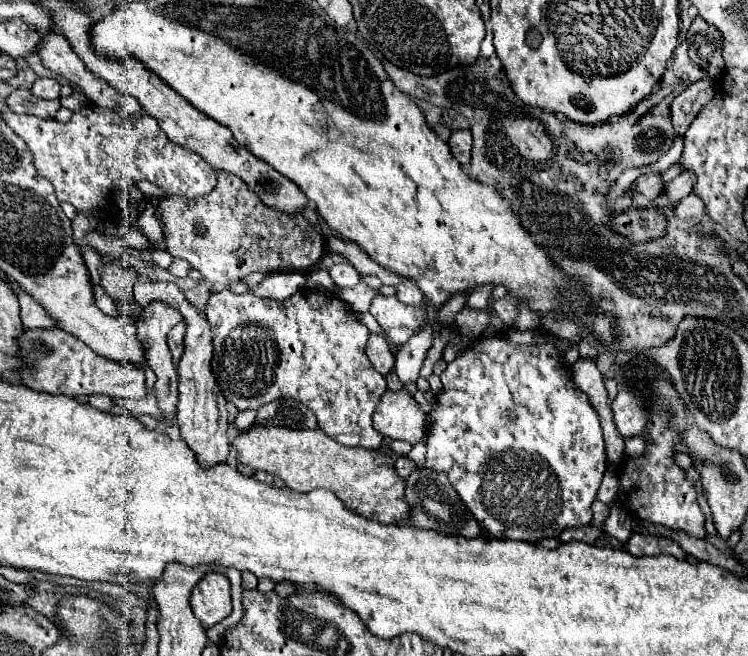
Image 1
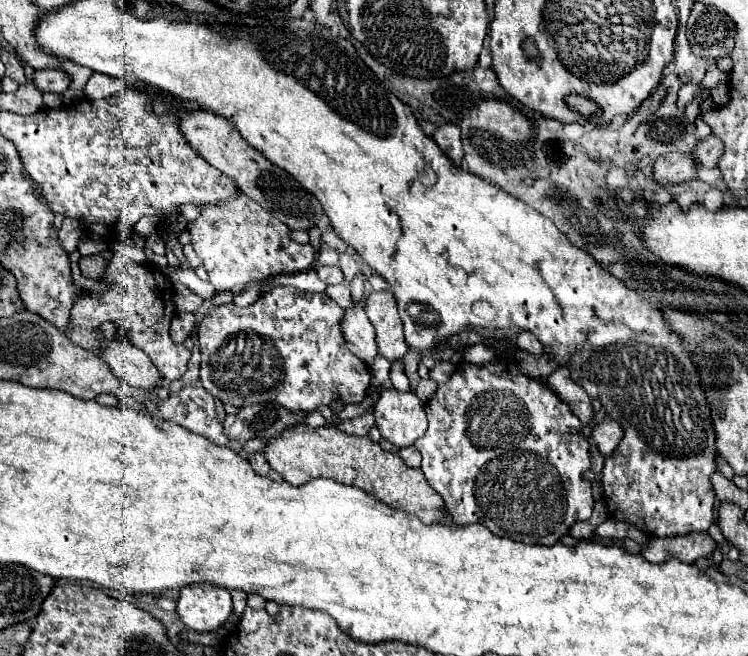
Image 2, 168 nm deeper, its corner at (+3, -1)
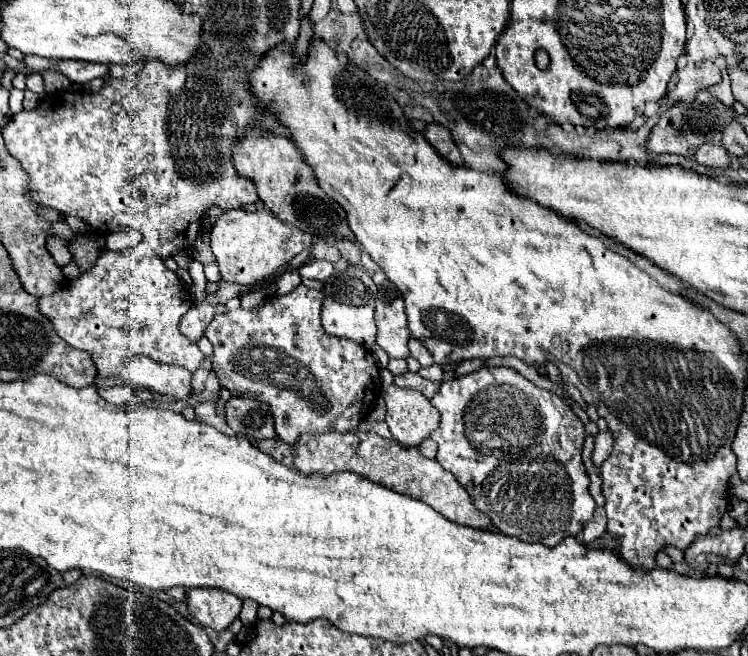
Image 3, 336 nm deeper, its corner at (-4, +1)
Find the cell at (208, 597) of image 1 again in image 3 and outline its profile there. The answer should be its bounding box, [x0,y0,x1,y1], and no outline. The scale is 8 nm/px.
[186,588,242,632]

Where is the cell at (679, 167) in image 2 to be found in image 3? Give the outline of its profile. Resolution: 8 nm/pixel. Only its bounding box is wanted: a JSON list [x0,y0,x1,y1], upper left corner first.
[696,144,732,168]

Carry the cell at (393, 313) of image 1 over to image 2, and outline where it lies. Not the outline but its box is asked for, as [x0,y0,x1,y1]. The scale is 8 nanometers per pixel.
[365,290,409,360]

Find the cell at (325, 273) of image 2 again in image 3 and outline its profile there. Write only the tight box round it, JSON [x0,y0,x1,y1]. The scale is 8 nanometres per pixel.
[300,260,332,280]

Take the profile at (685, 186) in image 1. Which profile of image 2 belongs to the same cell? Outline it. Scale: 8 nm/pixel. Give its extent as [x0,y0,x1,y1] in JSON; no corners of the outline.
[693,136,723,168]

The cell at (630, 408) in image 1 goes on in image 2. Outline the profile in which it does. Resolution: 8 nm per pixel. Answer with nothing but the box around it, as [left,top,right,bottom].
[591,420,623,456]

